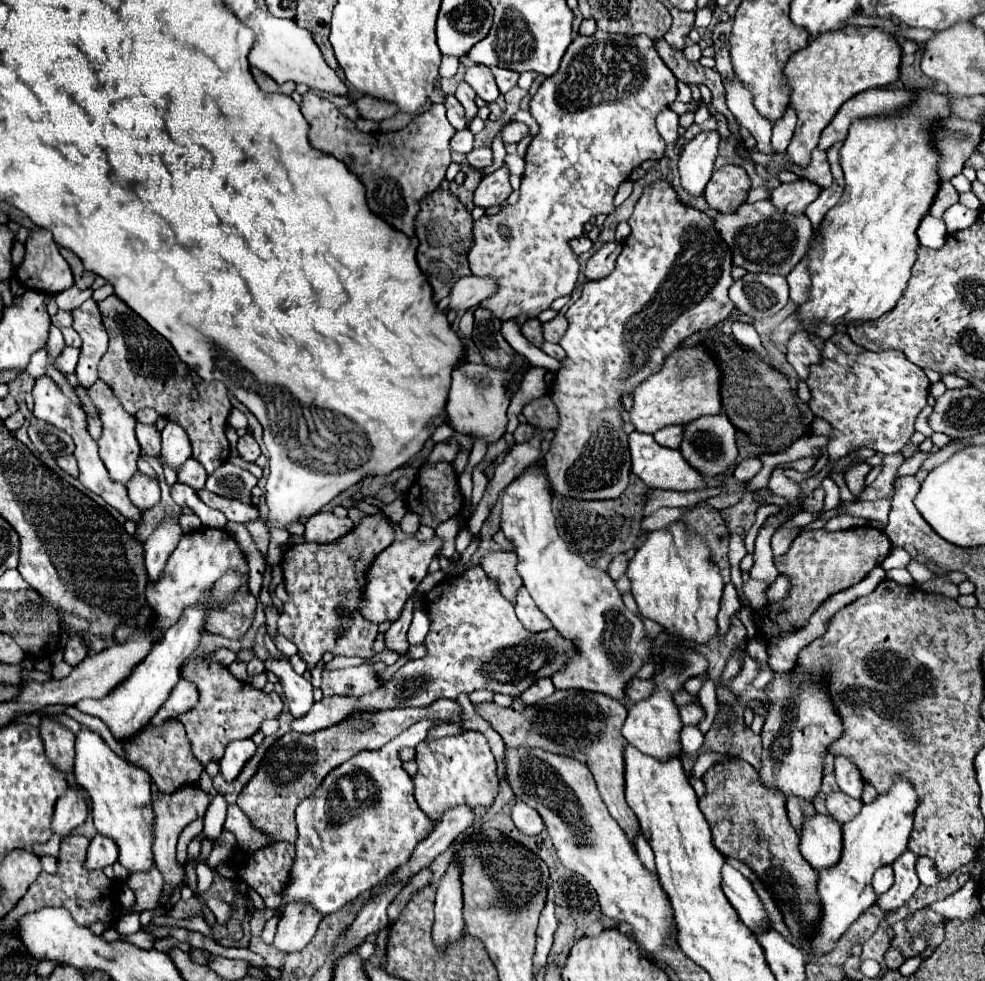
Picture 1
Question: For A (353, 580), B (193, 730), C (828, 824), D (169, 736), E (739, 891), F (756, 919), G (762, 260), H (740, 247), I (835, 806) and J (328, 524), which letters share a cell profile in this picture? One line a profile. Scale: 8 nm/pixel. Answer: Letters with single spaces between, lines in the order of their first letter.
A
B
C
D
E F
G H
I
J

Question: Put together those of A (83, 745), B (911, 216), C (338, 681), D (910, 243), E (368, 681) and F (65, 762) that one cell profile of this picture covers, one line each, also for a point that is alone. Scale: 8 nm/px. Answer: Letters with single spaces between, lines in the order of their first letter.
A
B D
C E
F

